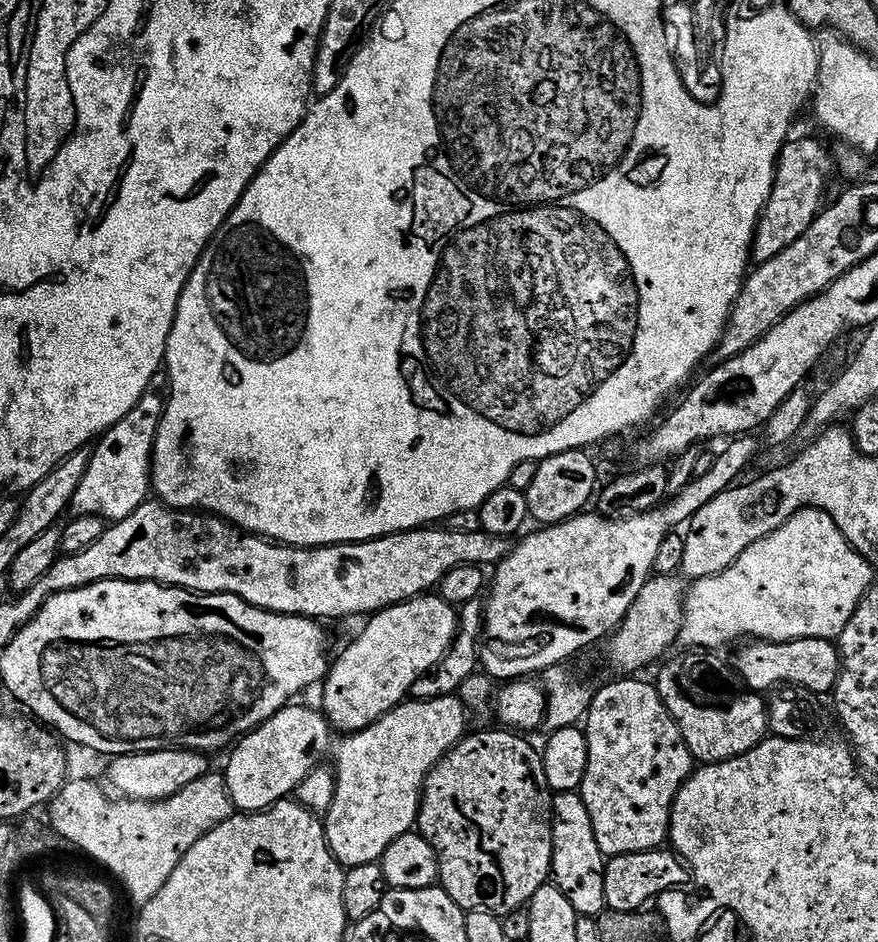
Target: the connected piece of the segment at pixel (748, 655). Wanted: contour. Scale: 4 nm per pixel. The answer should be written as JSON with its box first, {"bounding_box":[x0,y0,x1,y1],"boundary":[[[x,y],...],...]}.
{"bounding_box":[730,636,840,694],"boundary":[[[807,636],[804,640],[787,640],[781,644],[752,642],[749,645],[749,648],[742,649],[730,660],[730,664],[737,677],[755,693],[764,694],[777,686],[799,686],[801,689],[816,690],[835,685],[840,654],[832,640]]]}

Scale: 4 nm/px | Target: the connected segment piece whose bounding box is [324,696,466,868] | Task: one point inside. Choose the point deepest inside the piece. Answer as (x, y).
(381, 773)

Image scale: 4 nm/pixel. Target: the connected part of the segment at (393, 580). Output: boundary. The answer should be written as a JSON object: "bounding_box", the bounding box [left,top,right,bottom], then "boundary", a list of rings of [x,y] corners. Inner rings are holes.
{"bounding_box":[26,502,496,616],"boundary":[[[145,502],[128,517],[105,527],[104,533],[86,550],[73,556],[57,559],[56,565],[34,585],[26,589],[28,612],[39,612],[51,596],[85,588],[88,584],[116,582],[112,580],[178,580],[201,572],[208,576],[213,589],[224,594],[241,596],[247,604],[267,608],[272,612],[294,612],[298,616],[352,616],[355,612],[375,614],[384,608],[413,600],[415,596],[431,593],[446,573],[465,566],[495,565],[496,548],[492,548],[492,535],[483,530],[463,532],[448,526],[411,528],[408,532],[395,532],[379,536],[376,540],[360,540],[356,544],[325,544],[322,548],[297,548],[285,546],[263,538],[239,527],[231,528],[216,516],[199,516],[196,512],[179,512],[167,508],[164,502]]]}

